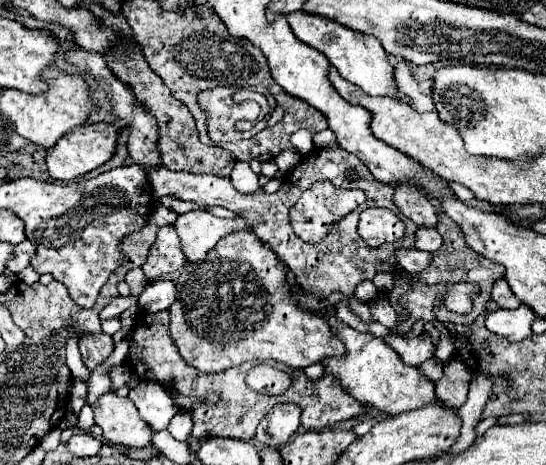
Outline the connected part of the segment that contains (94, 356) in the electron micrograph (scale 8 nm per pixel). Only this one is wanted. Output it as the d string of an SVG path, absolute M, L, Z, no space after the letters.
M92 334L80 338L80 354L84 358L84 364L94 370L98 364L102 364L114 350L114 342L108 334Z

